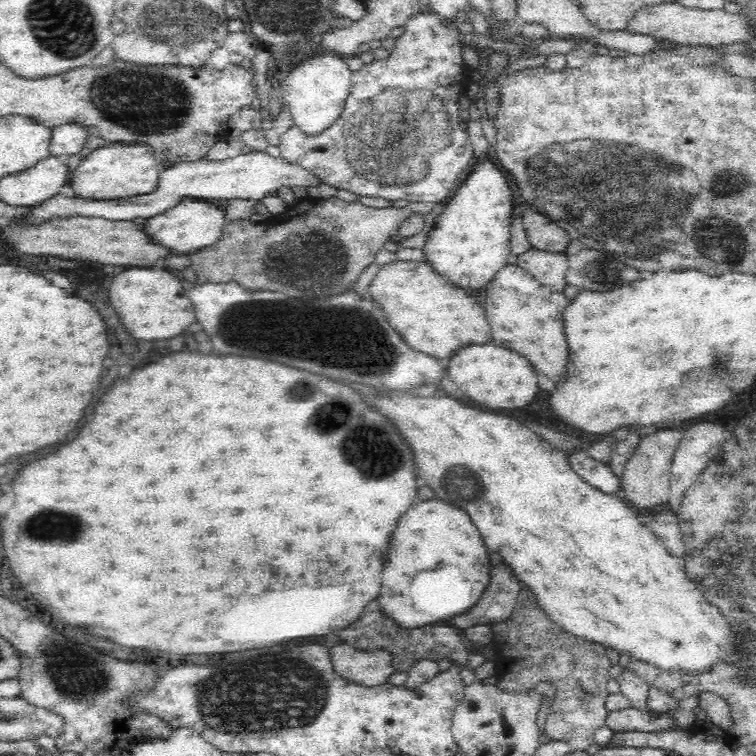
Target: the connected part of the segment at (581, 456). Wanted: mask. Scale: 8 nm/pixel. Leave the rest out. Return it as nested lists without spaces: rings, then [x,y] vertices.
[[[584,450],[578,451],[568,456],[571,460],[572,468],[576,474],[579,474],[590,486],[593,486],[597,492],[605,496],[617,495],[621,489],[621,479],[619,479],[608,465],[602,465],[586,457]]]

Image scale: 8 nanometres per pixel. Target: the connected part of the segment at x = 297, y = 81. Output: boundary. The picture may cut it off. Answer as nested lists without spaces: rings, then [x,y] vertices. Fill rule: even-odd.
[[[315,56],[299,60],[286,79],[284,100],[288,102],[293,125],[306,137],[327,131],[340,117],[351,89],[351,71],[342,57]]]

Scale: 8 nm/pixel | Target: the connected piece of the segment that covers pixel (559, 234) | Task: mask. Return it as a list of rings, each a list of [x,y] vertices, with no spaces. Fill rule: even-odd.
[[[531,206],[522,210],[524,234],[532,248],[550,254],[565,253],[571,237],[563,228],[548,220],[543,213]]]

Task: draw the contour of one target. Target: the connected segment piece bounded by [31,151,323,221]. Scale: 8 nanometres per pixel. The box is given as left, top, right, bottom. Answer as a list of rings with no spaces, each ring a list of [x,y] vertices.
[[[253,151],[250,154],[241,154],[240,156],[236,156],[234,158],[229,158],[221,161],[212,161],[212,160],[204,159],[196,162],[178,163],[172,167],[168,167],[167,169],[162,169],[162,173],[159,178],[158,188],[151,195],[137,196],[136,198],[132,198],[132,199],[118,199],[115,200],[114,202],[108,202],[108,201],[86,200],[86,199],[78,198],[76,196],[64,197],[58,193],[56,196],[53,196],[49,201],[44,201],[43,203],[40,203],[39,205],[32,207],[31,217],[35,217],[37,220],[40,220],[41,217],[48,217],[48,216],[98,216],[100,218],[105,218],[113,221],[130,221],[131,219],[136,217],[148,217],[148,216],[154,216],[156,213],[166,212],[167,210],[170,210],[171,208],[178,206],[178,204],[184,202],[184,200],[186,199],[196,199],[197,201],[204,201],[204,202],[206,202],[207,200],[246,199],[246,200],[253,200],[253,201],[260,202],[265,196],[276,195],[277,194],[276,190],[278,190],[278,188],[296,188],[296,186],[299,186],[301,189],[306,190],[306,188],[310,188],[310,186],[318,186],[318,184],[322,184],[322,182],[323,180],[320,177],[316,176],[314,172],[310,172],[309,170],[302,168],[300,165],[290,164],[286,159],[282,158],[281,156],[280,157],[269,156],[266,151],[263,152]]]

